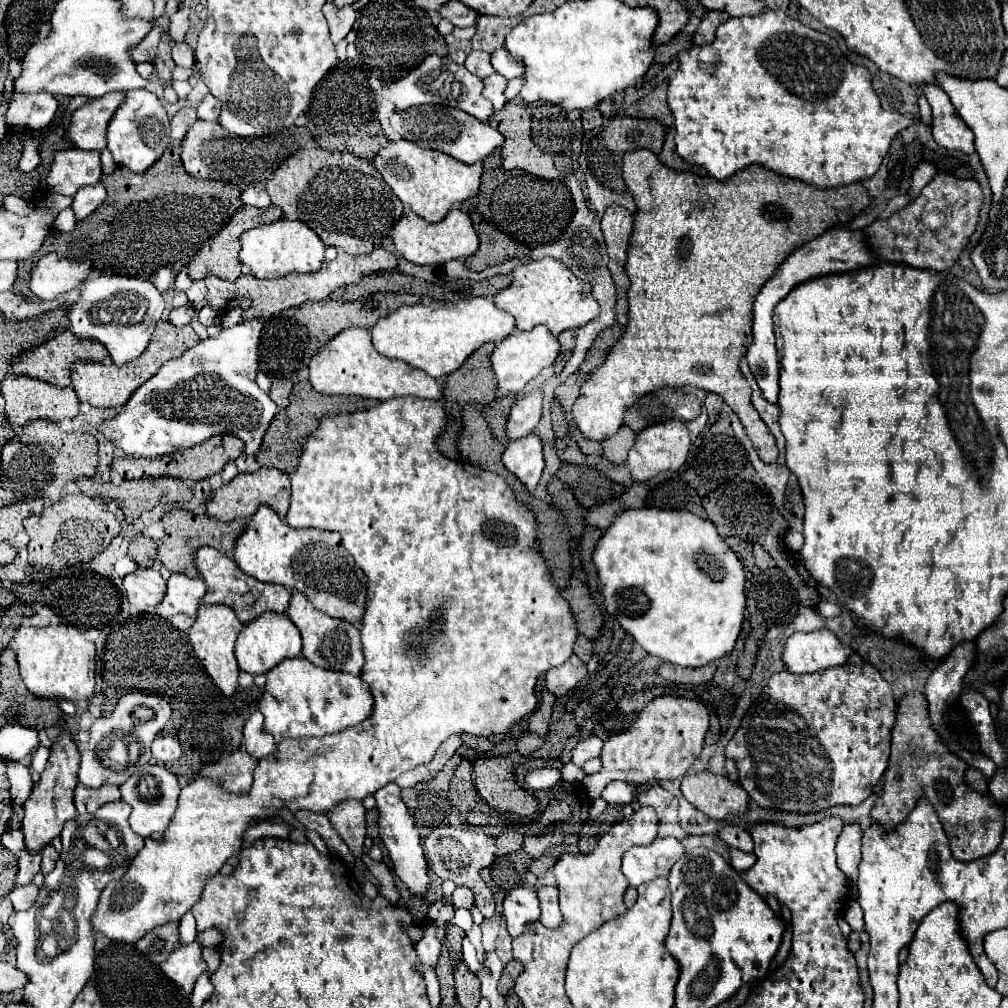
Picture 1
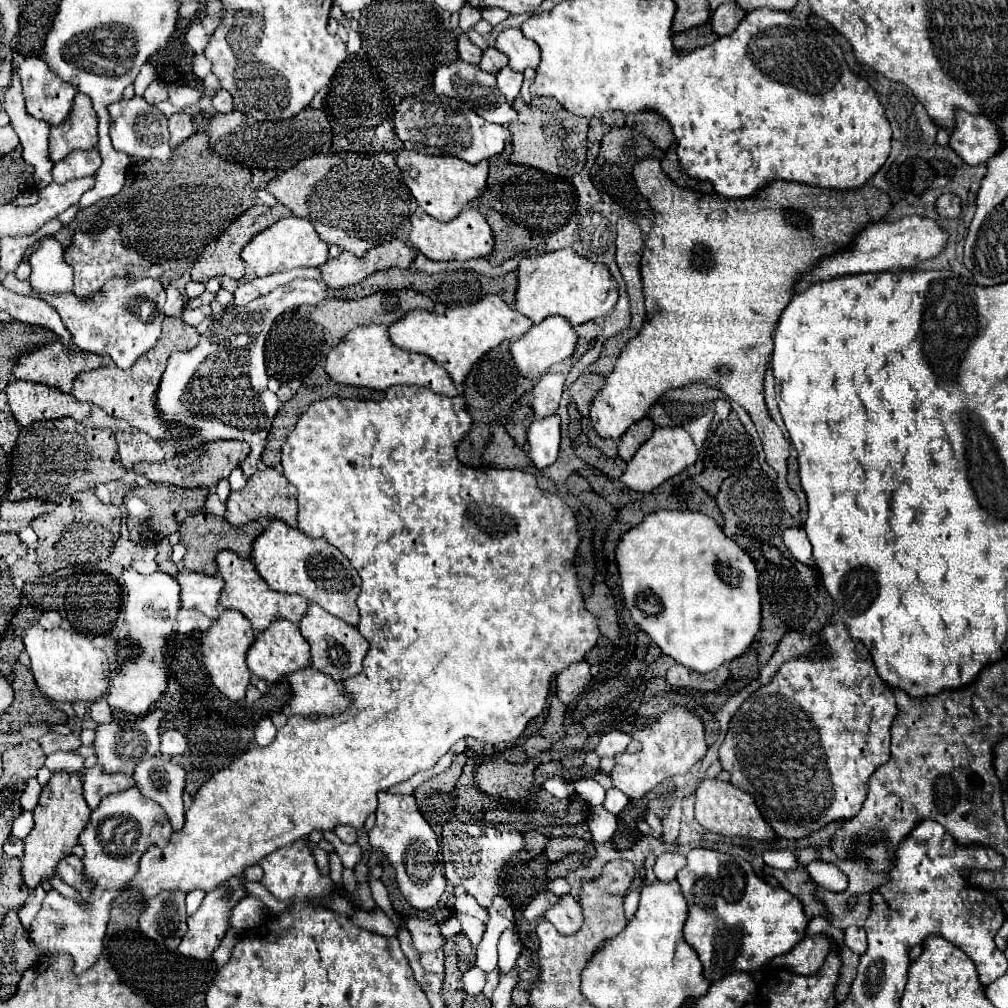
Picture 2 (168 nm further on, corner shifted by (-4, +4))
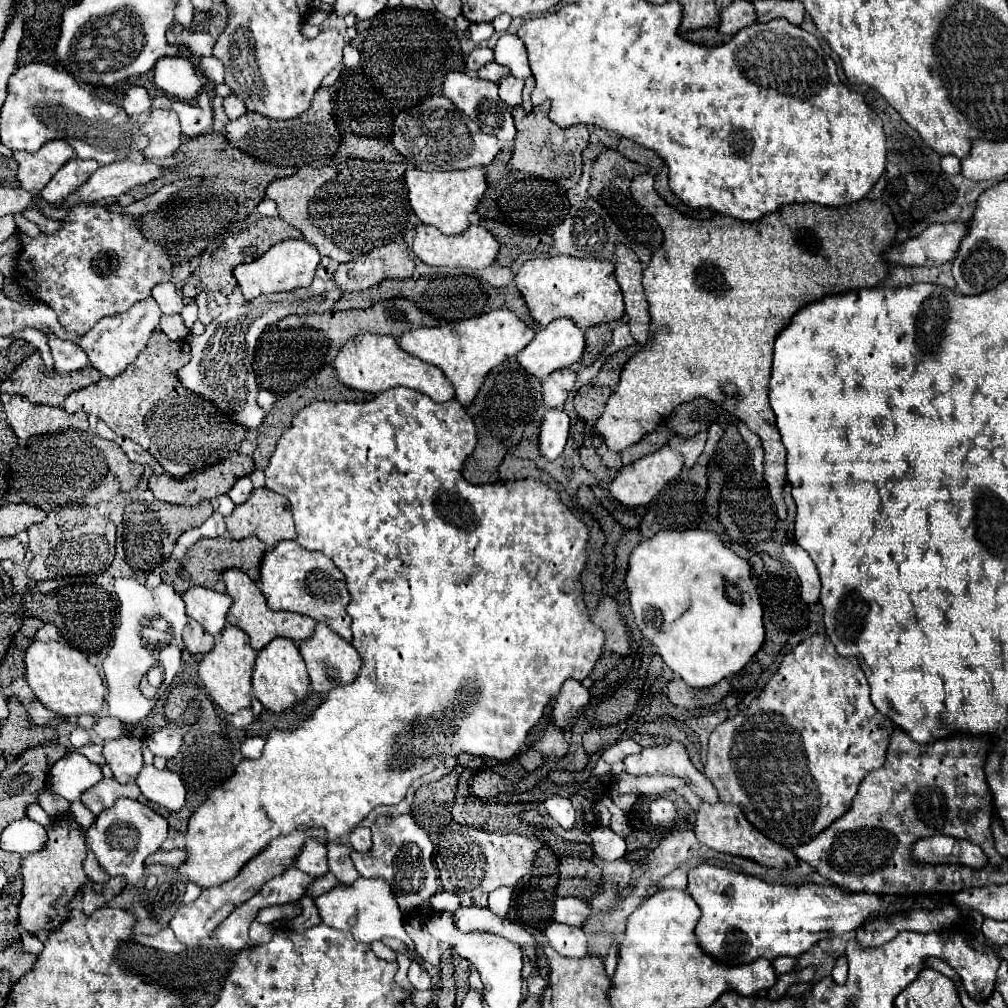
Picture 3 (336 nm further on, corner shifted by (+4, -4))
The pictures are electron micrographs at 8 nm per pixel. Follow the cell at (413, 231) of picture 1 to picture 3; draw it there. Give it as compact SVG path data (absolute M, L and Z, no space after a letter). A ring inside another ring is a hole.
M421 225L417 227L415 243L413 243L413 253L425 261L427 265L445 265L445 267L469 267L469 269L485 269L495 263L495 257L499 253L499 243L497 239L481 225L471 225L465 233L447 237L439 229Z

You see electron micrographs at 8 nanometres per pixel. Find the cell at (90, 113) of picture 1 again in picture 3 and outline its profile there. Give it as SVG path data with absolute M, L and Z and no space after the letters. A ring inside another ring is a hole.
M63 141L45 143L37 153L15 151L15 161L19 163L17 179L25 191L41 193L45 183L49 183L53 175L73 157L75 151L71 151L71 145Z

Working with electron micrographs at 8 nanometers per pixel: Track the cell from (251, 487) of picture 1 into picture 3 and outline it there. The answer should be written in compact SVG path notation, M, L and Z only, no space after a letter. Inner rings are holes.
M265 487L261 489L253 489L251 497L237 505L235 511L225 519L227 523L227 531L233 539L245 539L245 537L257 537L261 539L267 547L275 547L281 541L287 539L295 539L295 525L293 525L293 515L291 515L291 505L287 503L287 499L283 495L277 495Z

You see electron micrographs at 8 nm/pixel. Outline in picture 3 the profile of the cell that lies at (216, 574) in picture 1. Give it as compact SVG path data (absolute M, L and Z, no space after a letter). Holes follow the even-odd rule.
M227 571L227 575L223 575L223 581L227 585L227 593L233 597L233 605L231 605L231 611L229 611L227 619L229 619L231 625L237 625L239 629L243 629L251 637L251 645L253 645L255 651L265 649L275 637L287 637L291 641L301 643L301 641L307 641L313 635L313 631L317 627L315 619L299 615L299 613L269 609L261 589L247 575L243 575L243 571Z

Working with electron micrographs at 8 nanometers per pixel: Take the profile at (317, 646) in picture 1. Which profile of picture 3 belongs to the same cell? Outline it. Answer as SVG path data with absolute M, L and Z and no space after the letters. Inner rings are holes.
M319 623L315 629L315 635L311 639L307 639L307 643L299 645L301 655L307 663L309 669L309 677L311 677L311 687L315 693L329 693L331 689L339 687L339 685L347 685L353 683L359 675L361 669L361 657L355 651L355 647L351 643L347 643L345 639L341 639L339 635L335 635L327 625Z

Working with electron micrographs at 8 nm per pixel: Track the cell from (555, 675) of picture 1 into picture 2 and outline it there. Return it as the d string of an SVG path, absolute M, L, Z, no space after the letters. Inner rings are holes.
M587 661L573 663L563 673L557 675L557 693L559 693L559 699L565 705L569 705L579 693L585 691L585 687L587 687L589 681L591 681L589 663Z

